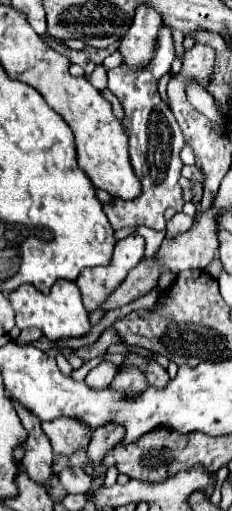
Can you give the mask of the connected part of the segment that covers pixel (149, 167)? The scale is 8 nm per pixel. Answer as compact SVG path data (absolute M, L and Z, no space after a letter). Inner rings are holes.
M163 28L159 32L157 42L157 54L155 58L141 70L127 68L121 64L119 68L109 70L109 90L119 98L125 118L123 128L129 138L129 158L135 176L141 182L141 196L133 200L123 200L119 196L111 196L111 202L103 204L103 210L113 226L113 230L121 228L135 228L135 226L147 226L153 230L165 230L165 218L163 212L167 208L173 208L175 212L181 212L183 208L183 196L179 186L179 172L181 172L181 158L179 152L185 146L183 134L177 126L177 120L173 118L169 106L161 100L157 92L157 82L163 74L171 70L171 62L175 58L173 52L173 40L171 30Z

